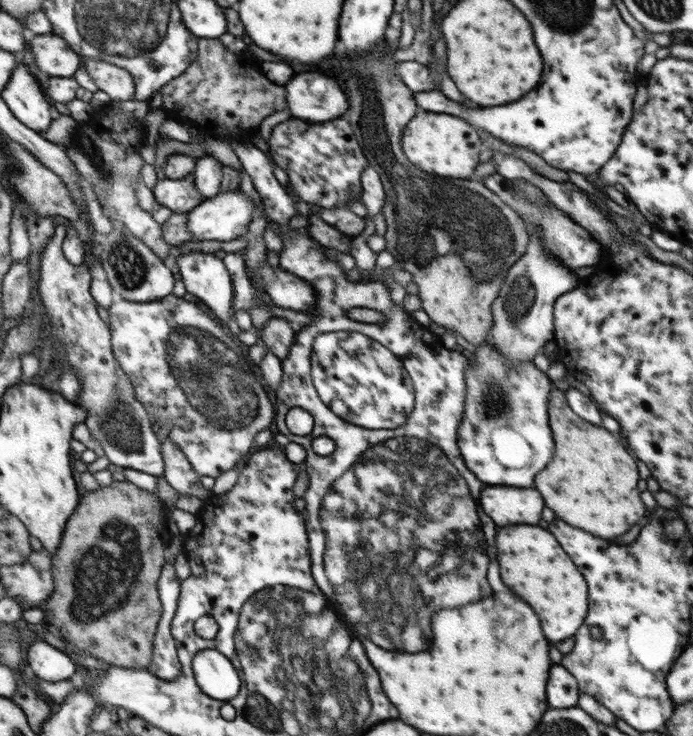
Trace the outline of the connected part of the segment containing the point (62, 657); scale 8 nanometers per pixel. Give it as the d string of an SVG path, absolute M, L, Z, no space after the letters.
M42 640L29 644L28 662L37 678L48 682L66 681L76 668L66 652L60 652Z

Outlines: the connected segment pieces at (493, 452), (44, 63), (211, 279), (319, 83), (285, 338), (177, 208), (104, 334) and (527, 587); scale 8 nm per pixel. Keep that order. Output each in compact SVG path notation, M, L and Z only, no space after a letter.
M490 339L476 348L474 361L468 360L466 377L466 400L464 418L458 429L458 446L462 458L472 474L484 484L492 486L514 486L514 488L534 488L534 478L552 460L554 440L550 432L548 403L552 381L532 361L508 364L502 354L490 344Z
M54 33L33 35L30 47L40 70L52 77L72 78L82 64L82 56L71 49L66 39Z
M203 251L180 254L175 262L187 292L204 302L222 324L228 324L234 290L223 259Z
M322 74L292 76L286 84L286 102L289 116L310 122L343 118L349 108L340 86Z
M272 317L262 329L262 344L276 358L284 360L288 357L296 331L298 330L294 330L284 318Z
M193 173L176 180L157 180L153 194L158 204L176 214L188 213L204 201L204 194L196 188Z
M57 226L54 238L47 243L43 254L38 288L47 308L46 314L51 318L53 337L60 337L64 343L69 364L81 384L76 404L88 413L88 418L84 418L83 422L104 449L110 463L161 477L164 461L161 442L152 430L153 418L140 404L140 400L136 400L128 374L124 374L112 353L109 325L98 315L96 301L90 294L89 268L82 263L72 264L63 254L64 236L65 226Z
M506 526L496 536L502 582L526 600L542 622L544 636L550 642L562 642L576 634L588 612L586 580L560 548L556 538L540 526Z

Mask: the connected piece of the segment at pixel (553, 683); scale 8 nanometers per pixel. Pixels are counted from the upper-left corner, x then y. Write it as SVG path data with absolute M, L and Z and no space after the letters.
M552 666L550 668L550 678L546 686L548 702L554 709L566 709L577 707L579 698L579 686L577 680L562 666Z

